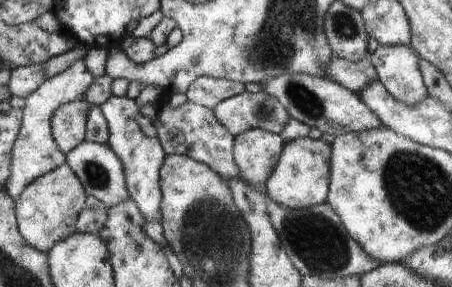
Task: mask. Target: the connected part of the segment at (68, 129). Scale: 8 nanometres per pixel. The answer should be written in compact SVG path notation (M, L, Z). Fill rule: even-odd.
M77 100L62 105L52 115L52 132L61 151L70 154L86 140L91 103Z

